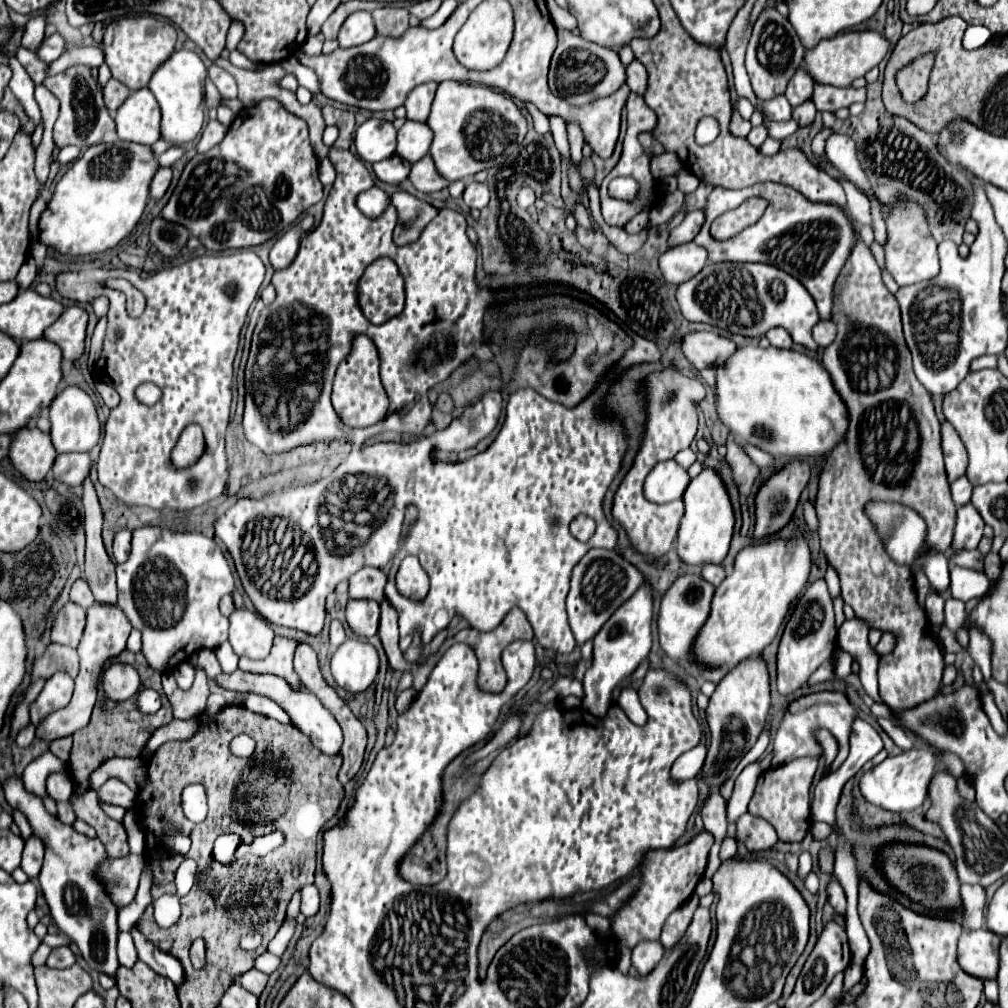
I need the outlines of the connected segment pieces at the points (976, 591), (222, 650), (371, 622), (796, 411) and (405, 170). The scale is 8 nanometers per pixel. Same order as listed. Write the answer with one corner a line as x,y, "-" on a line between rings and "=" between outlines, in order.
958,566
950,568
950,590
955,599
966,603
973,598
985,595
989,587
990,582
982,572
974,572
=
230,642
220,644
220,646
214,650
214,654
216,654
216,658
218,658
218,662
220,662
220,666
222,666
224,672
234,672
234,670
238,670
238,656
236,656
234,650
230,648
=
350,600
346,606
346,622
358,636
374,636
380,622
380,606
374,600
=
738,348
728,362
716,370
716,410
720,420
742,444
752,444
772,456
786,458
820,458
828,456
838,442
846,438
850,414
844,400
840,400
830,374
814,356
780,348
=
392,156
392,158
386,158
386,160
382,160
382,162
376,162
372,168
374,168
376,176
378,176
382,182
400,184
402,180
408,178
412,164
406,164
406,160
402,160
400,156

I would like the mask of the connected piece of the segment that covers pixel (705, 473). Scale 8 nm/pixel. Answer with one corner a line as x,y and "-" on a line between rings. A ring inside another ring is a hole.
712,466
702,468
702,472
690,480
684,492
684,516
678,528
678,554
686,564
722,564
728,554
730,538
734,530
734,508
730,494
720,472

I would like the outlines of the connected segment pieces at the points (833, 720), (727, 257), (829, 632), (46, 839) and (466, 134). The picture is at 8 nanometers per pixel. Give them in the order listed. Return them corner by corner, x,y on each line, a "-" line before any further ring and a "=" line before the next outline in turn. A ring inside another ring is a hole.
818,692
818,694
806,694
798,700
794,700
788,706
788,710
780,722
780,728
776,732
776,738
772,744
772,750
774,750
772,766
782,766
798,756
822,756
822,748
818,748
816,732
828,730
828,732
832,732
832,736
838,740
838,746
840,746
838,756
832,762
832,770
840,768
848,756
848,736
850,736
854,718
856,718
856,710
842,692
=
764,182
764,184
740,188
740,190
714,188
712,194
708,196
706,224
698,234
698,244
708,250
710,262
764,262
764,264
774,264
776,268
782,268
784,272
794,276
802,286
806,286
806,290
810,292
810,296
818,306
820,318
828,320
832,310
834,280
840,274
840,268
844,266
858,236
858,232
854,232
854,228
850,226
852,222
840,208
834,208
830,204
808,202
794,188
774,184
774,182
-
750,196
762,196
770,202
762,218
754,226
744,228
734,238
728,238
728,240
712,238
710,222
716,216
724,214
726,210
740,206
=
816,580
804,590
802,600
798,602
792,618
794,620
786,624
786,630
780,640
780,648
778,648
778,692
780,694
792,694
798,688
806,686
808,678
816,672
816,668
824,660
832,656
836,648
832,598
828,594
824,580
=
10,778
4,784
4,792
8,804
12,808
20,808
26,814
32,830
38,832
38,836
46,846
44,864
38,878
56,926
72,942
76,942
82,958
88,962
90,968
114,976
118,968
118,956
116,956
118,906
110,900
110,896
106,894
106,886
98,876
100,866
110,858
104,844
98,838
78,834
72,826
52,818
44,810
42,800
24,790
20,778
=
462,82
438,84
426,124
430,124
434,132
430,156
434,158
436,170
450,182
468,180
476,172
492,168
508,148
520,146
528,132
528,122
510,96
488,86
472,86

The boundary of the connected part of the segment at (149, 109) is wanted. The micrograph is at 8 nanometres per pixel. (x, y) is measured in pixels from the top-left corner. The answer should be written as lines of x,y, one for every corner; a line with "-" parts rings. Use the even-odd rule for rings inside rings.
150,88
134,90
116,112
120,140
152,146
160,140
160,108

